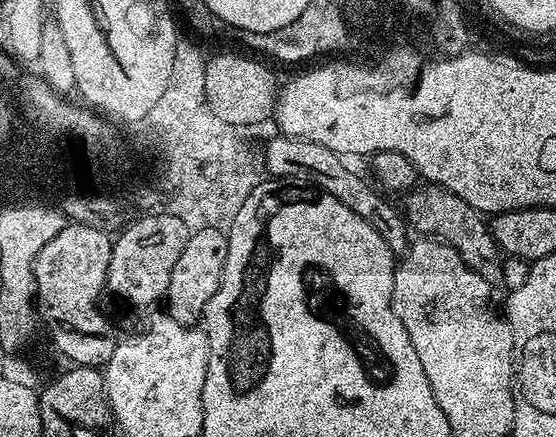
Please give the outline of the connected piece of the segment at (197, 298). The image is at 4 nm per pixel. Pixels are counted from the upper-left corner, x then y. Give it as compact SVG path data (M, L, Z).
M203 229L189 233L186 248L182 248L182 256L178 256L178 264L174 264L174 272L170 272L170 288L166 295L166 303L168 302L167 313L171 318L178 320L183 326L196 326L203 319L204 309L210 296L214 296L214 292L218 292L218 284L224 271L227 251L228 236L225 231Z

